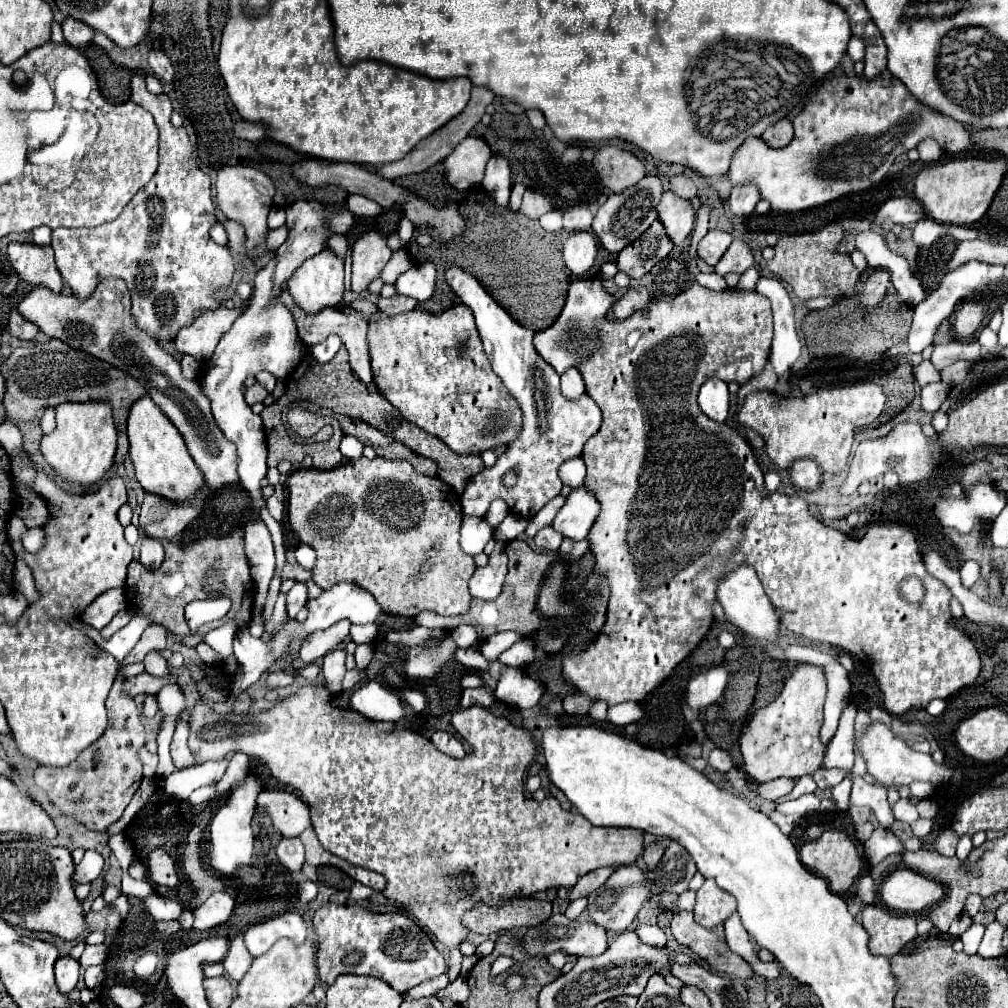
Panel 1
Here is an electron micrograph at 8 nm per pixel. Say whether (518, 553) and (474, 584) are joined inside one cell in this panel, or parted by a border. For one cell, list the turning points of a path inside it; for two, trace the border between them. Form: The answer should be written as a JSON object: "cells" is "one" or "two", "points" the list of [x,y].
{"cells":"two","points":[[472,598],[493,601],[501,593],[508,573],[508,557],[504,550],[504,544]]}

